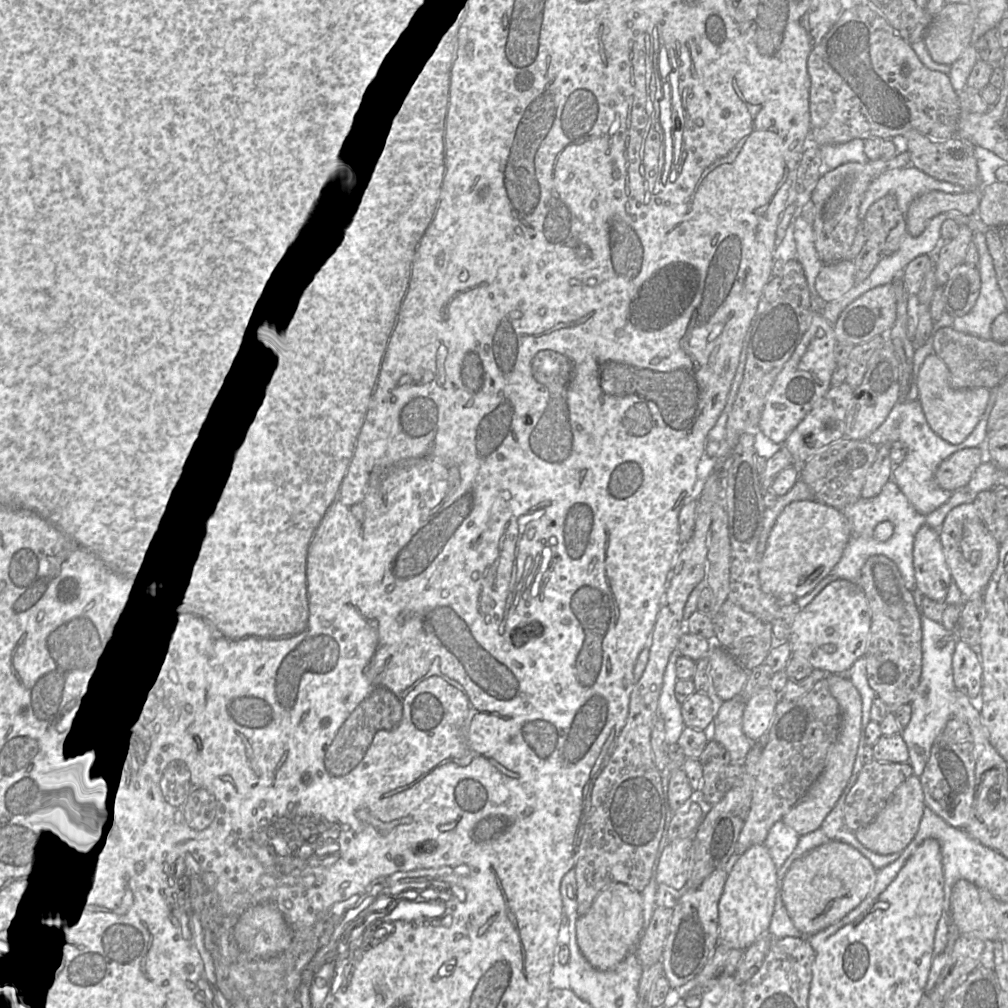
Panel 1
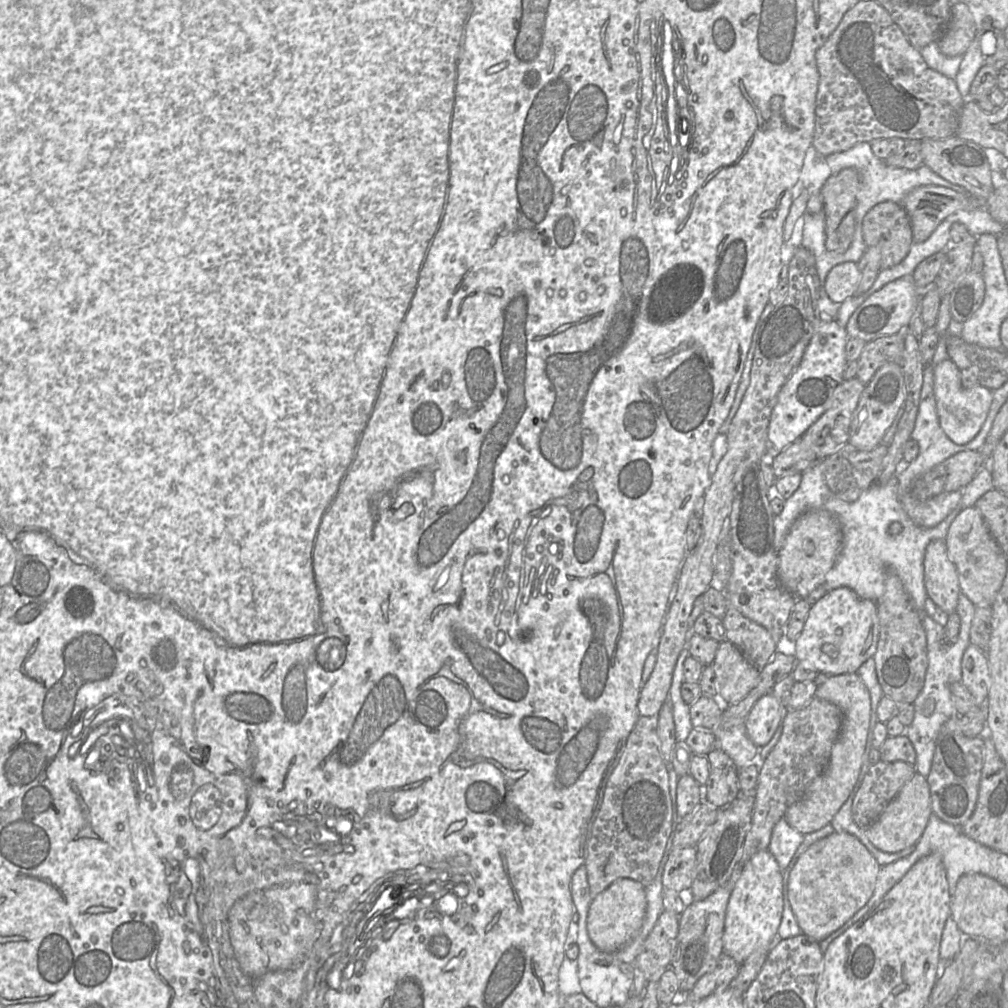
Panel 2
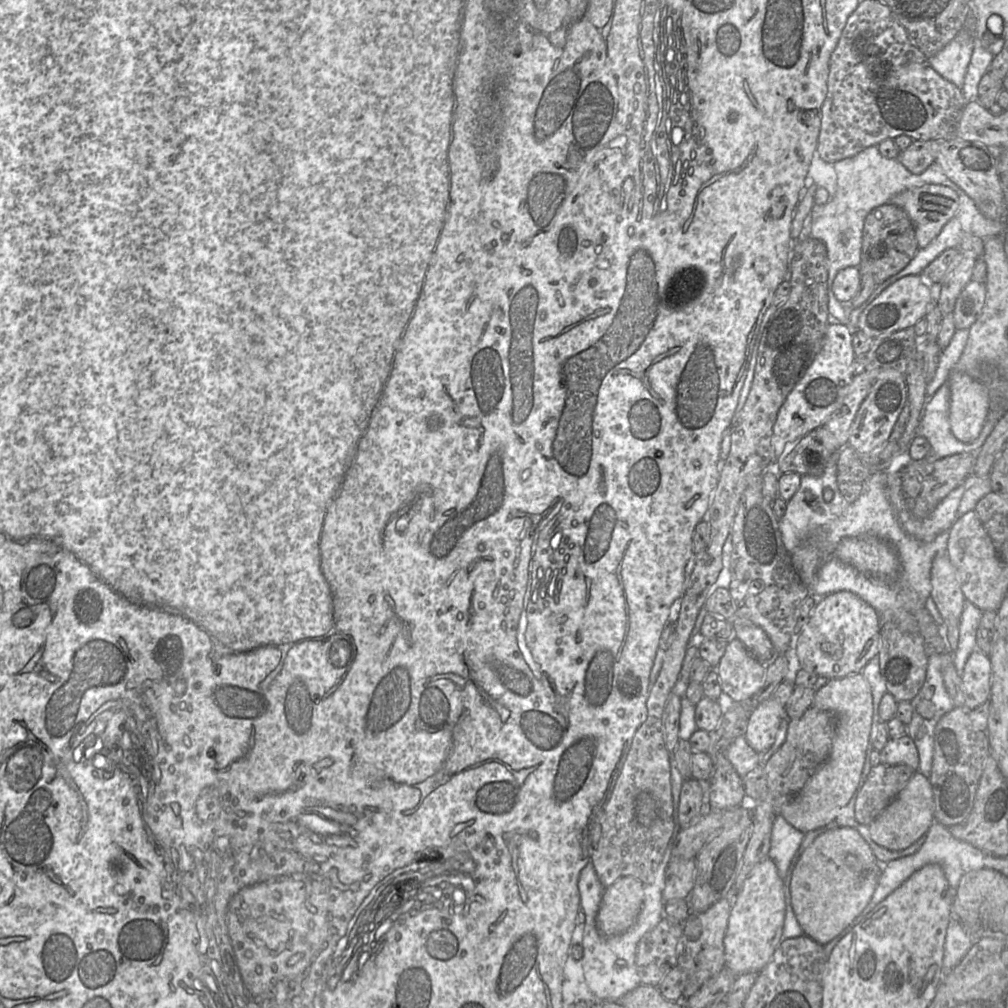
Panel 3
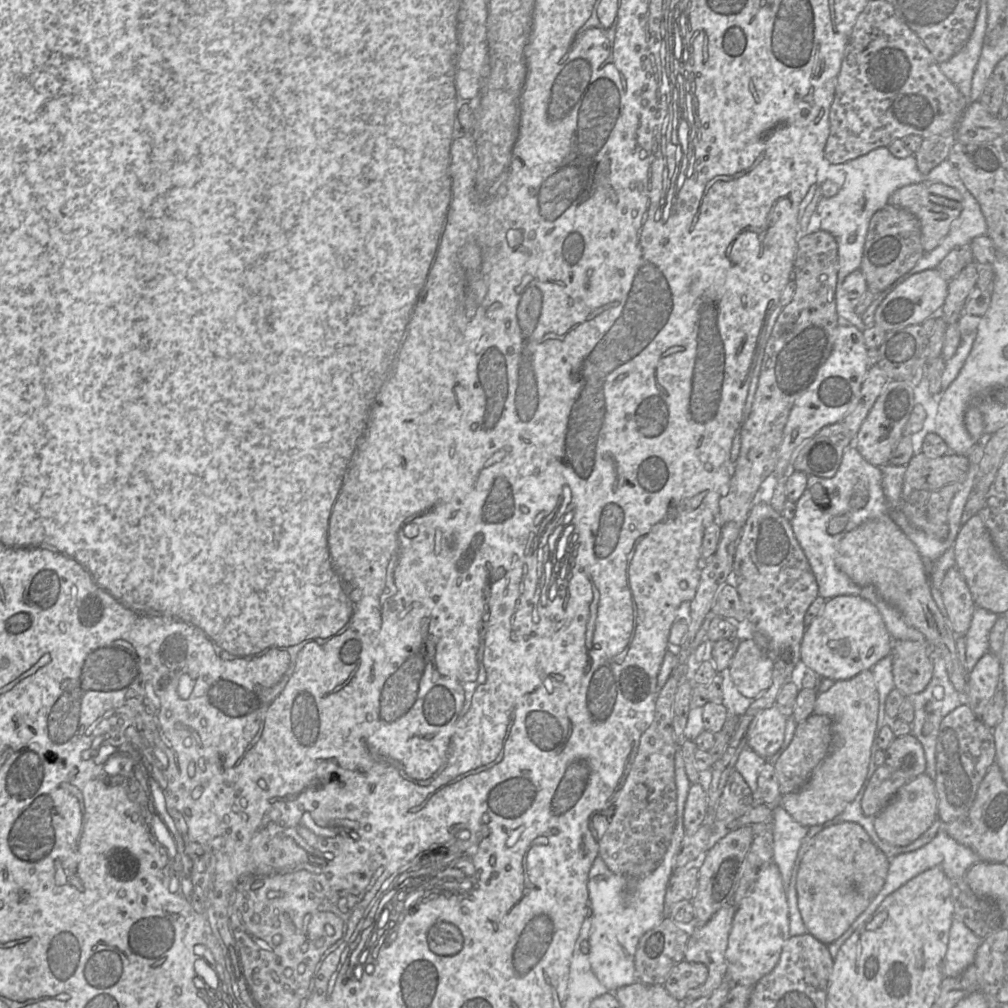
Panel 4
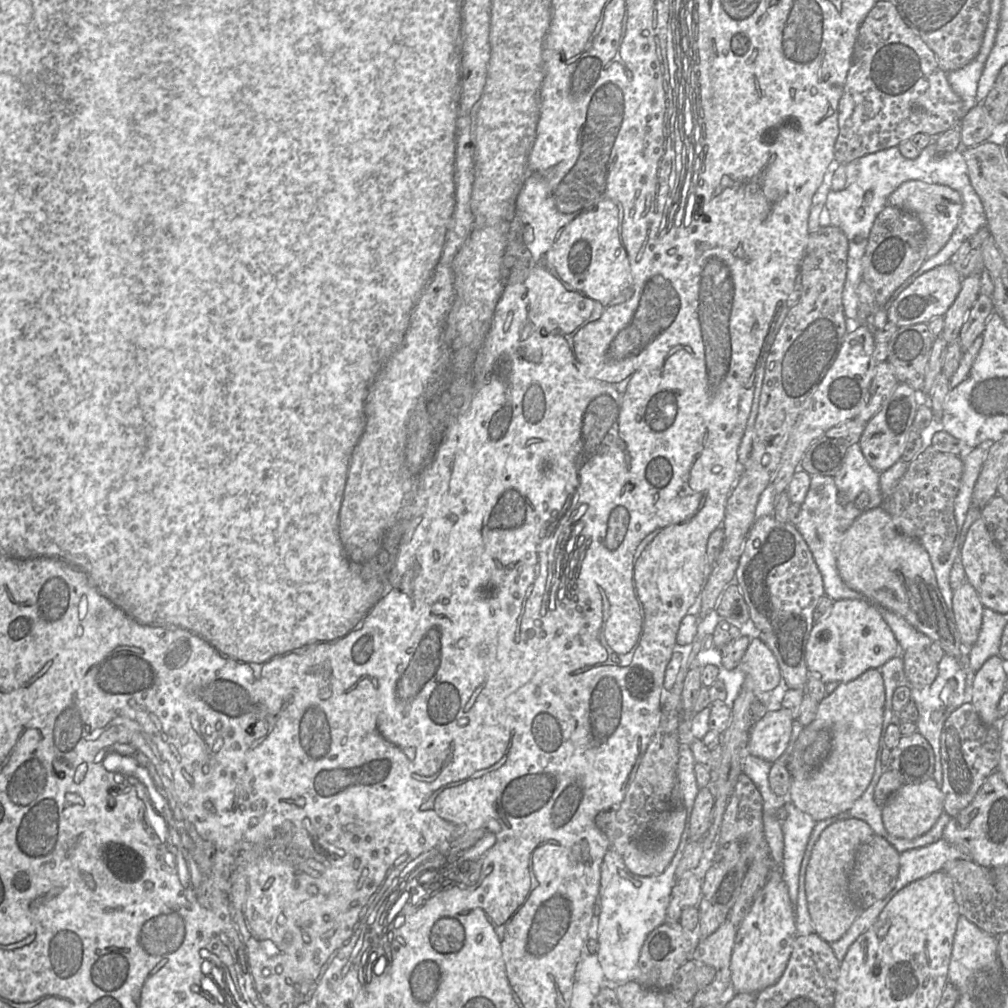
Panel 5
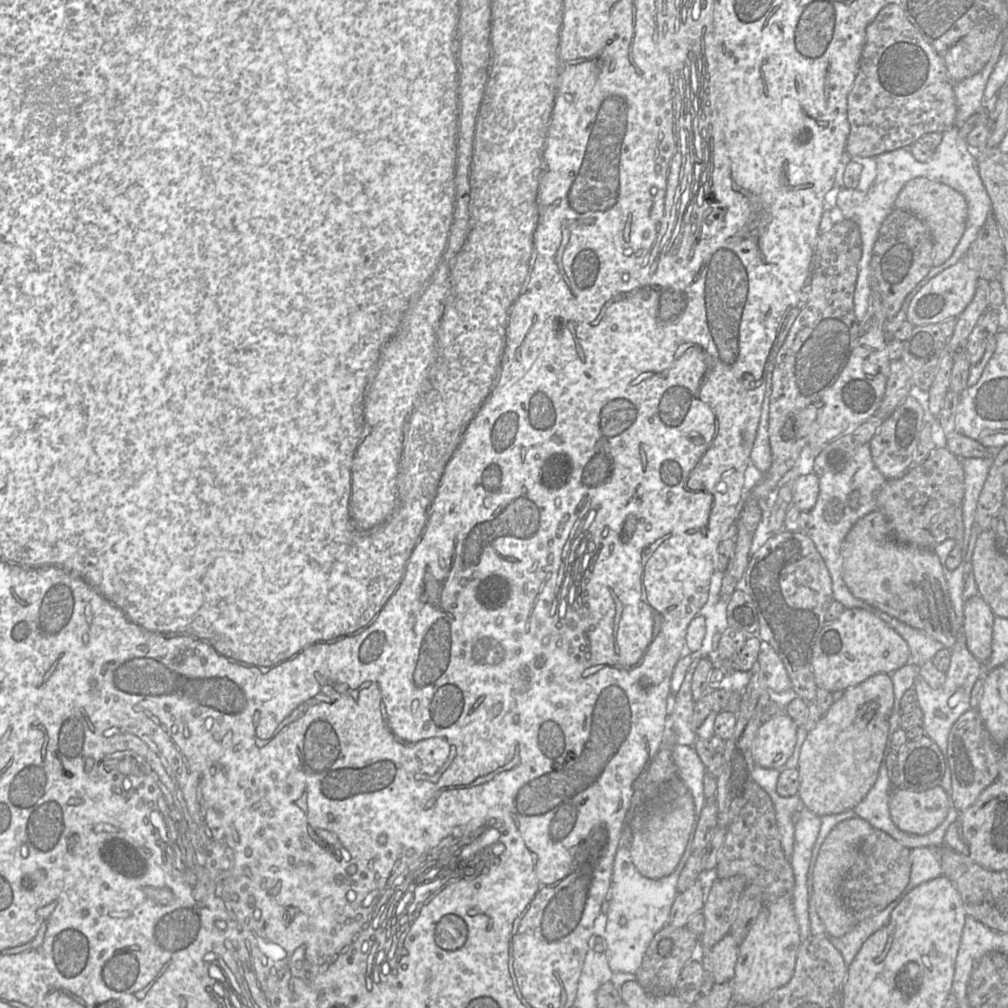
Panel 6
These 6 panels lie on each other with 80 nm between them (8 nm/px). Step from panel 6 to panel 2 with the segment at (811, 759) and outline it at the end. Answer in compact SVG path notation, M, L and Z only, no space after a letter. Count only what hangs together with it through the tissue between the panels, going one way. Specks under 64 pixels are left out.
M857 673L831 675L820 685L815 696L835 704L842 712L842 725L835 740L829 761L806 788L801 798L787 808L783 818L799 833L812 833L829 824L846 802L860 775L862 756L870 725L870 695Z

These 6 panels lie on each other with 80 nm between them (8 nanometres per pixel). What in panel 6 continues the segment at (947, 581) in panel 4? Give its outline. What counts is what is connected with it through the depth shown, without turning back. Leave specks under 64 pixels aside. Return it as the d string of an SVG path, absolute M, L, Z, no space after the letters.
M980 595L964 602L963 613L963 630L967 648L981 664L984 664L992 652L995 615Z

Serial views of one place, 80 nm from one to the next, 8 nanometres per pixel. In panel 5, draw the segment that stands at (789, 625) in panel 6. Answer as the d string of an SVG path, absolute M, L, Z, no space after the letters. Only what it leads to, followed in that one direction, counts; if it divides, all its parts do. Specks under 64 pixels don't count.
M774 516L755 519L745 540L733 583L738 585L749 608L752 637L759 638L772 651L779 665L782 682L789 689L805 691L808 680L806 645L815 624L814 610L825 591L813 555L796 527L789 522L778 521Z

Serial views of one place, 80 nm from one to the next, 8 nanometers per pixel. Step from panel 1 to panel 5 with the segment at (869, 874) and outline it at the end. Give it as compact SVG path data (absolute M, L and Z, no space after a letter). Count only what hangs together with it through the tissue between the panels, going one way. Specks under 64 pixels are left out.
M860 819L840 820L828 826L812 848L805 874L807 905L815 934L829 944L841 939L863 911L851 898L849 877L858 848L873 834L872 828Z

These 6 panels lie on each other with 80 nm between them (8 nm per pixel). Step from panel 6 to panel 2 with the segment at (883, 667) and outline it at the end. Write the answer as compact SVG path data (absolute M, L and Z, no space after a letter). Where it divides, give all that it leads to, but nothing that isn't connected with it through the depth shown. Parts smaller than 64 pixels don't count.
M840 587L826 593L811 605L801 633L793 643L798 661L809 663L818 673L840 675L856 673L877 649L879 621L875 602Z

